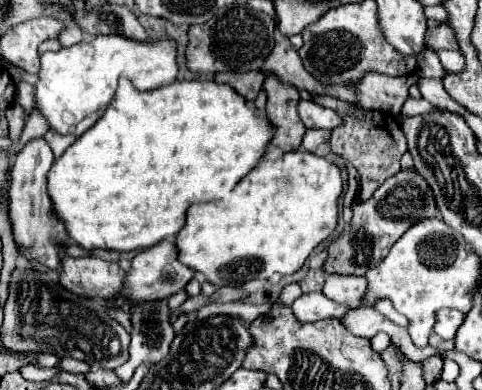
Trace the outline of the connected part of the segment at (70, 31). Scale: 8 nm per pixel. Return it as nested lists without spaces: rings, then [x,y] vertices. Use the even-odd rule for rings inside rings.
[[[77,26],[68,27],[59,34],[59,40],[63,46],[73,46],[81,42],[83,38],[84,35],[82,37],[82,31]]]

